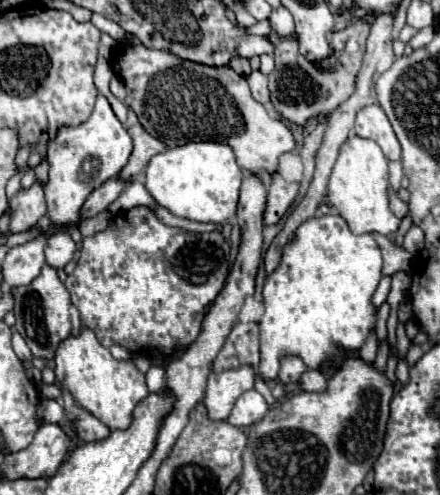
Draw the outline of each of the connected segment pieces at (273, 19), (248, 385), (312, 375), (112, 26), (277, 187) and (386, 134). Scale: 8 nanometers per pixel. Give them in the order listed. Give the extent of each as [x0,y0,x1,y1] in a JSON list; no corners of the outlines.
[[268,6,294,38],[204,366,256,420],[302,370,326,392],[90,14,126,40],[264,174,298,224],[354,104,402,160]]

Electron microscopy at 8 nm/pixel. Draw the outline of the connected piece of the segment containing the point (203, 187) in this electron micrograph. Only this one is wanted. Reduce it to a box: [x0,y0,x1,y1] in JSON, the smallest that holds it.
[146,142,242,224]

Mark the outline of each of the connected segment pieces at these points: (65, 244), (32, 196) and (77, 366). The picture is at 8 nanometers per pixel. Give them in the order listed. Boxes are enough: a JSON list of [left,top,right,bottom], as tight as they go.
[[44,234,76,270],[10,182,46,232],[54,328,150,430]]

